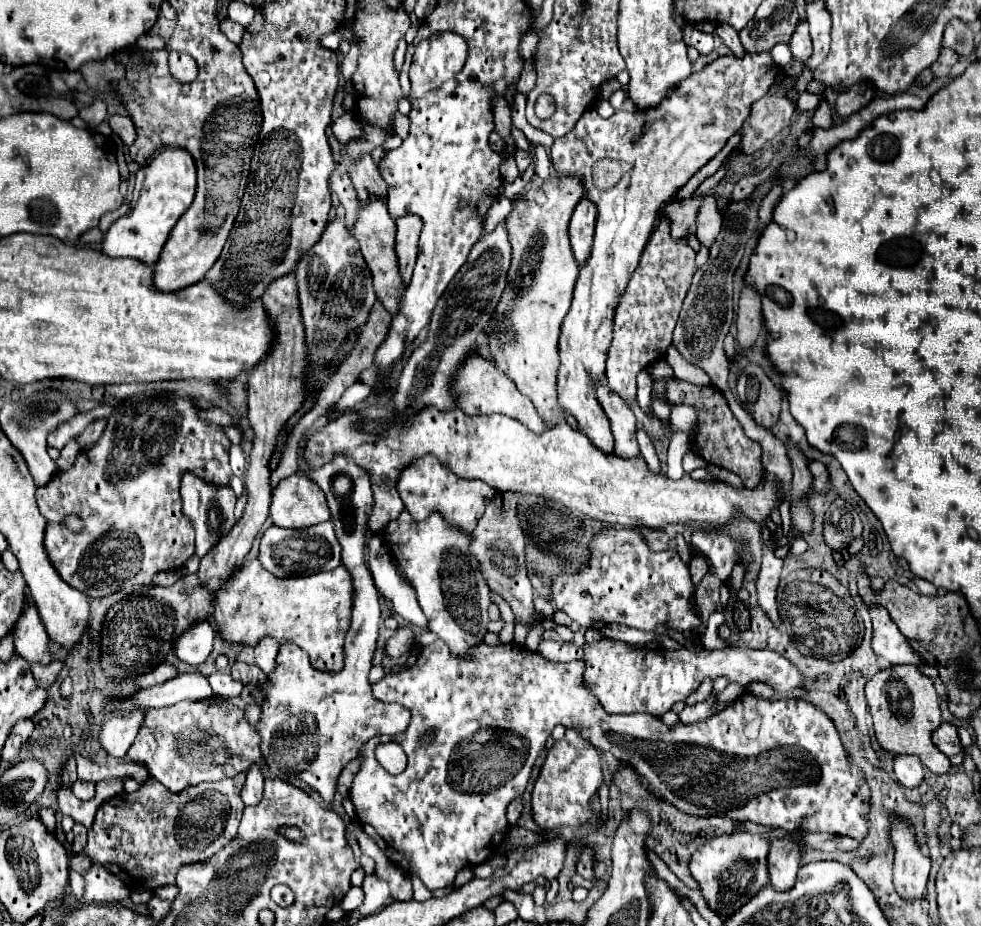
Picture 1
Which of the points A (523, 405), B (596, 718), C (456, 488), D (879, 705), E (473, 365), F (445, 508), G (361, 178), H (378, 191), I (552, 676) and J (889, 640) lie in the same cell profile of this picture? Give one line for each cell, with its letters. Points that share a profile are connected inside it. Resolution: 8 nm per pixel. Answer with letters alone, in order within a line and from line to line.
A E
B I
C F
D
G H
J

